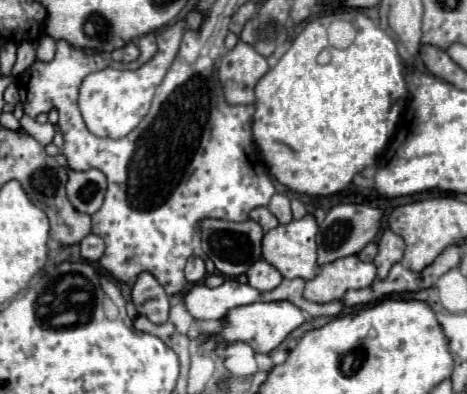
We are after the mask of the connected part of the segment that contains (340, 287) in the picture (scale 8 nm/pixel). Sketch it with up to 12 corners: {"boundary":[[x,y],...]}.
{"boundary":[[358,256],[324,264],[306,282],[310,302],[340,300],[368,288],[376,266]]}

